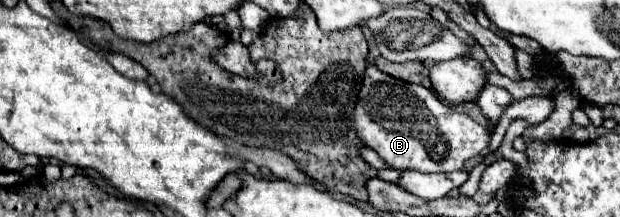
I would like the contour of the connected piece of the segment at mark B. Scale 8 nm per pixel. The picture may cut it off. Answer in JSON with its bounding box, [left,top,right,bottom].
[353,65,491,173]

